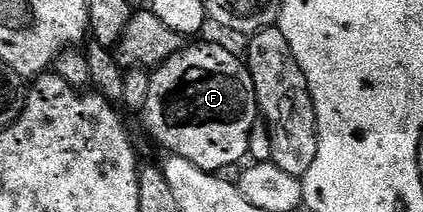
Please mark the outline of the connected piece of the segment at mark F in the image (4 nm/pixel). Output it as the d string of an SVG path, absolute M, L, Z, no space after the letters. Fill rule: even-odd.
M186 44L171 59L167 59L150 76L150 91L143 110L145 125L149 133L174 157L187 159L195 167L208 173L215 173L219 167L227 164L237 165L249 149L249 140L253 137L253 124L258 124L259 110L255 87L251 83L249 66L240 56L221 45Z

